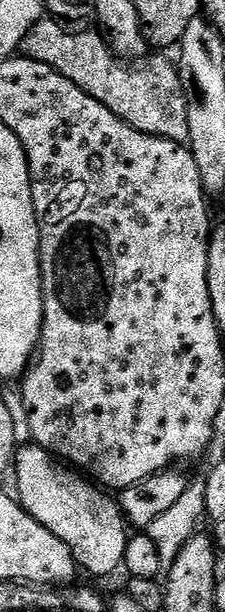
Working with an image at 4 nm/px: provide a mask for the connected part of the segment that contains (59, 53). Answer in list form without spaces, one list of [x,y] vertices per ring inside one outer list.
[[[44,16],[25,36],[21,47],[22,57],[32,58],[41,64],[49,64],[65,80],[73,80],[81,92],[93,96],[97,104],[105,104],[113,116],[129,124],[137,132],[154,138],[164,138],[180,144],[189,136],[189,108],[185,88],[181,84],[176,63],[152,57],[128,64],[120,60],[107,44],[98,29],[78,26],[75,22],[58,22]]]

